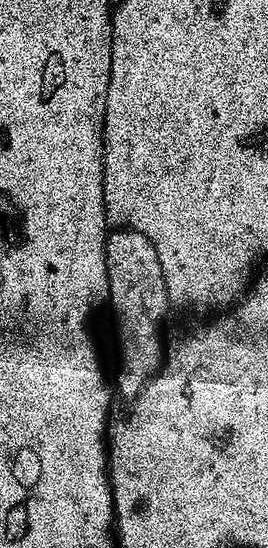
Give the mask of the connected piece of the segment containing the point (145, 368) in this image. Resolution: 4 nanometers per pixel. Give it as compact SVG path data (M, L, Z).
M129 227L109 230L106 241L108 295L112 299L112 319L116 322L116 343L120 346L120 372L114 387L128 401L139 395L149 379L160 370L166 354L166 343L160 340L160 326L170 308L162 264L150 237Z

